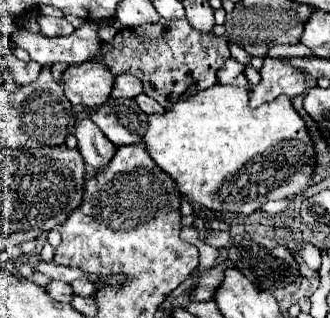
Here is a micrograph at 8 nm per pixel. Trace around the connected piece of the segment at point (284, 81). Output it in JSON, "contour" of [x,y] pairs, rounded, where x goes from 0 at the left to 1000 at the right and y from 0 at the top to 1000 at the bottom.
{"contour":[[[873,176],[867,182],[806,182],[788,233],[794,233],[794,252],[782,270],[764,277],[764,296],[758,296],[758,333],[770,340],[782,327],[842,308],[848,296],[891,308],[927,283],[921,226],[903,226],[891,208],[879,208]]]}

